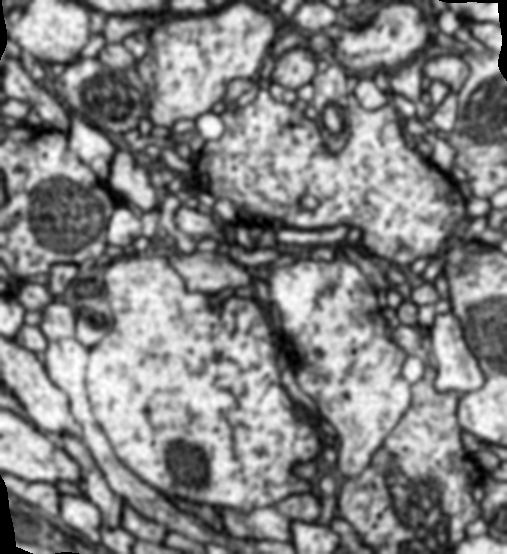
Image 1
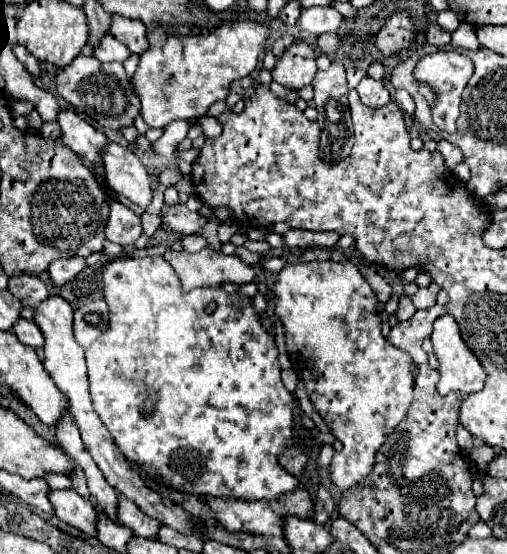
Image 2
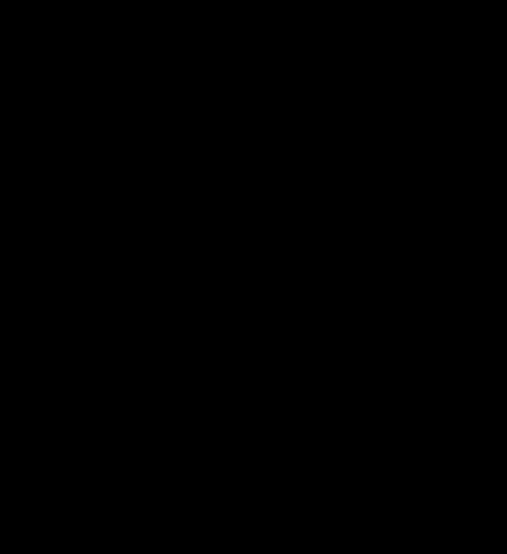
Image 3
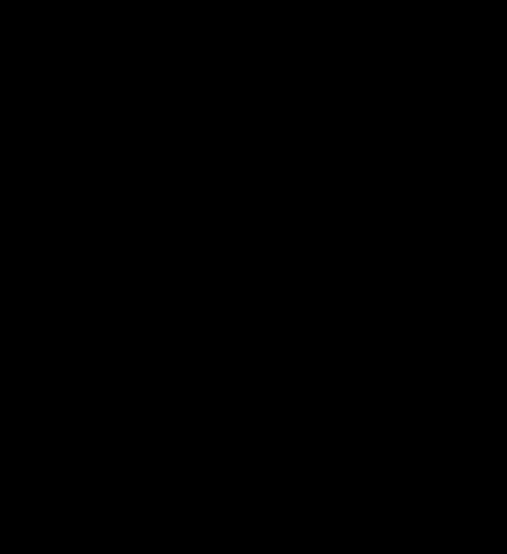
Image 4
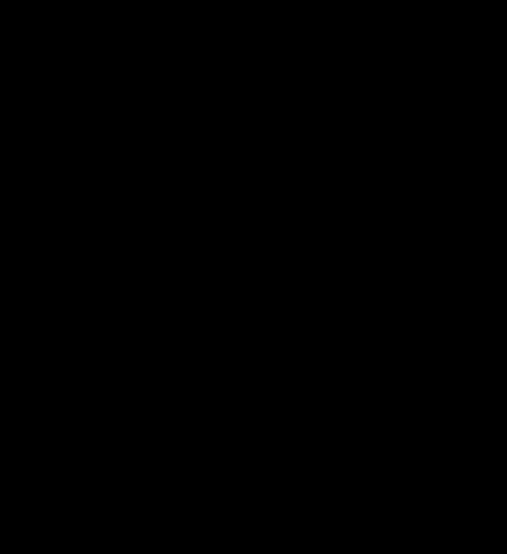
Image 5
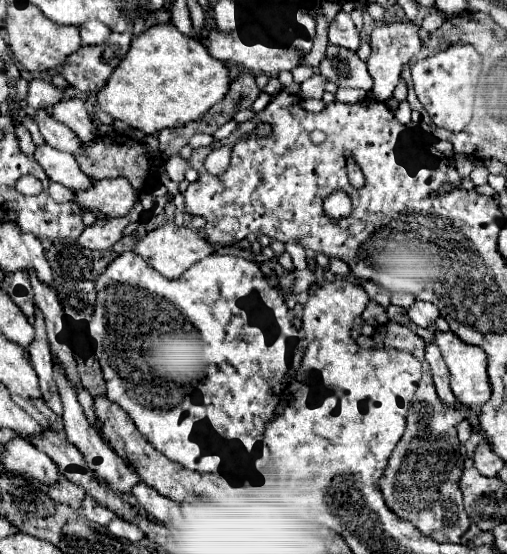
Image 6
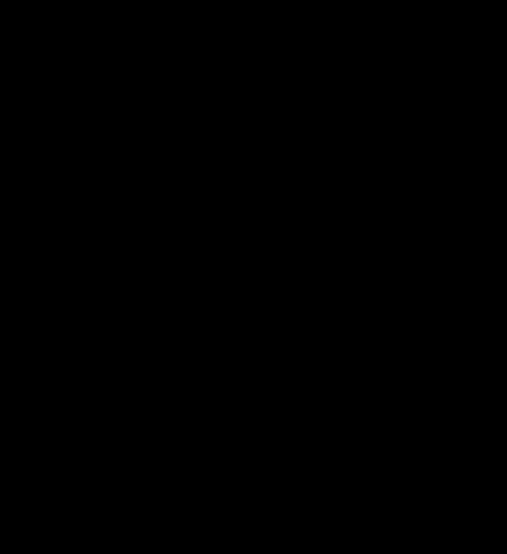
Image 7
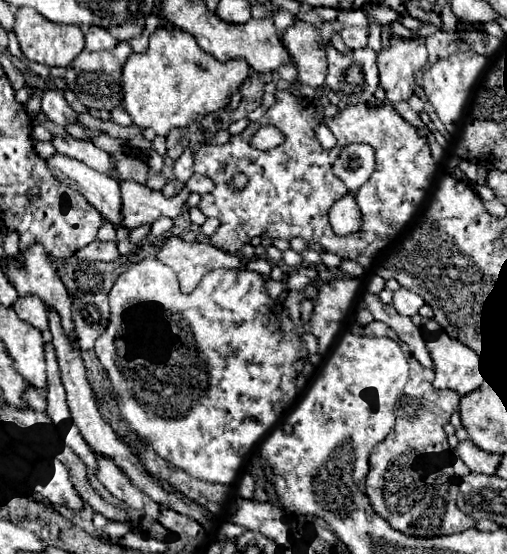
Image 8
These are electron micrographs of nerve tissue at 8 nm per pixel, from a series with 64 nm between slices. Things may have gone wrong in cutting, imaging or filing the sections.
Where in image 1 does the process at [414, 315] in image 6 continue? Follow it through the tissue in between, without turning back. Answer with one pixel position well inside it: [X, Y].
[427, 293]

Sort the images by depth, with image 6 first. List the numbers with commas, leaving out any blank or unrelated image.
6, 8, 2, 1

